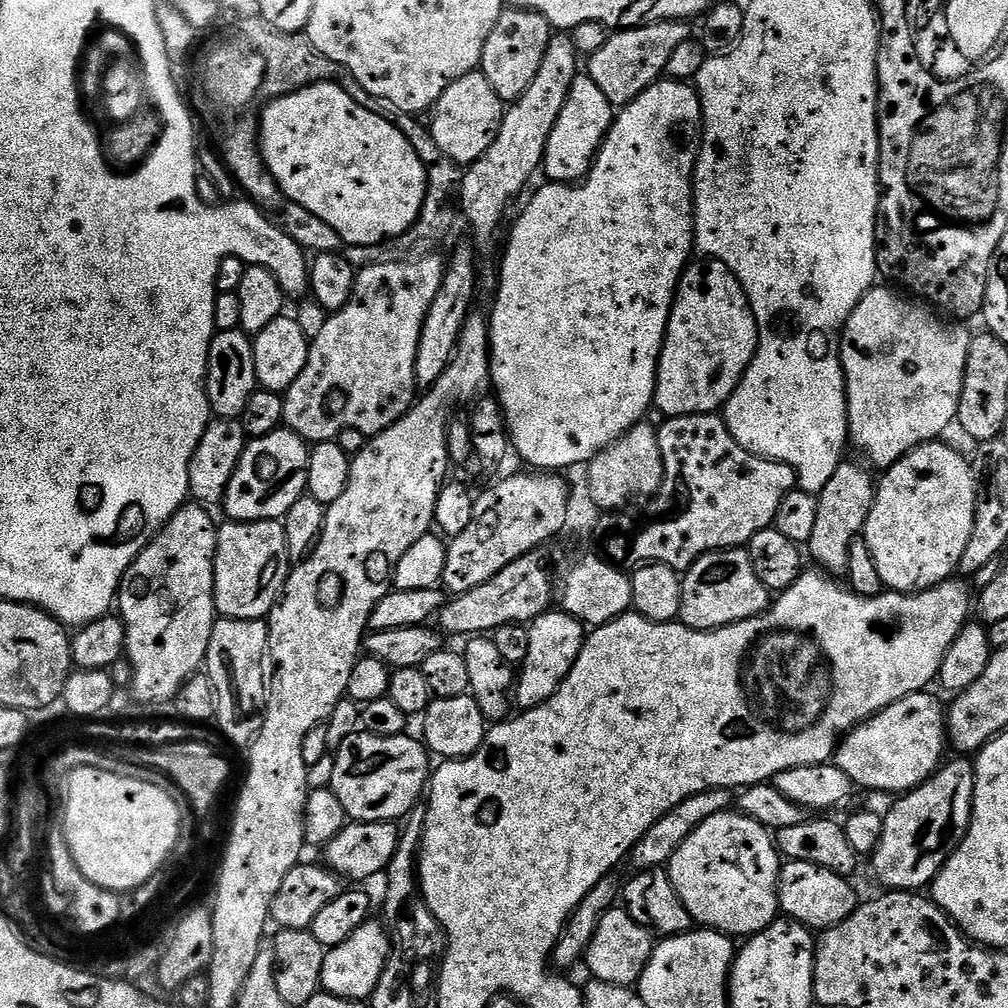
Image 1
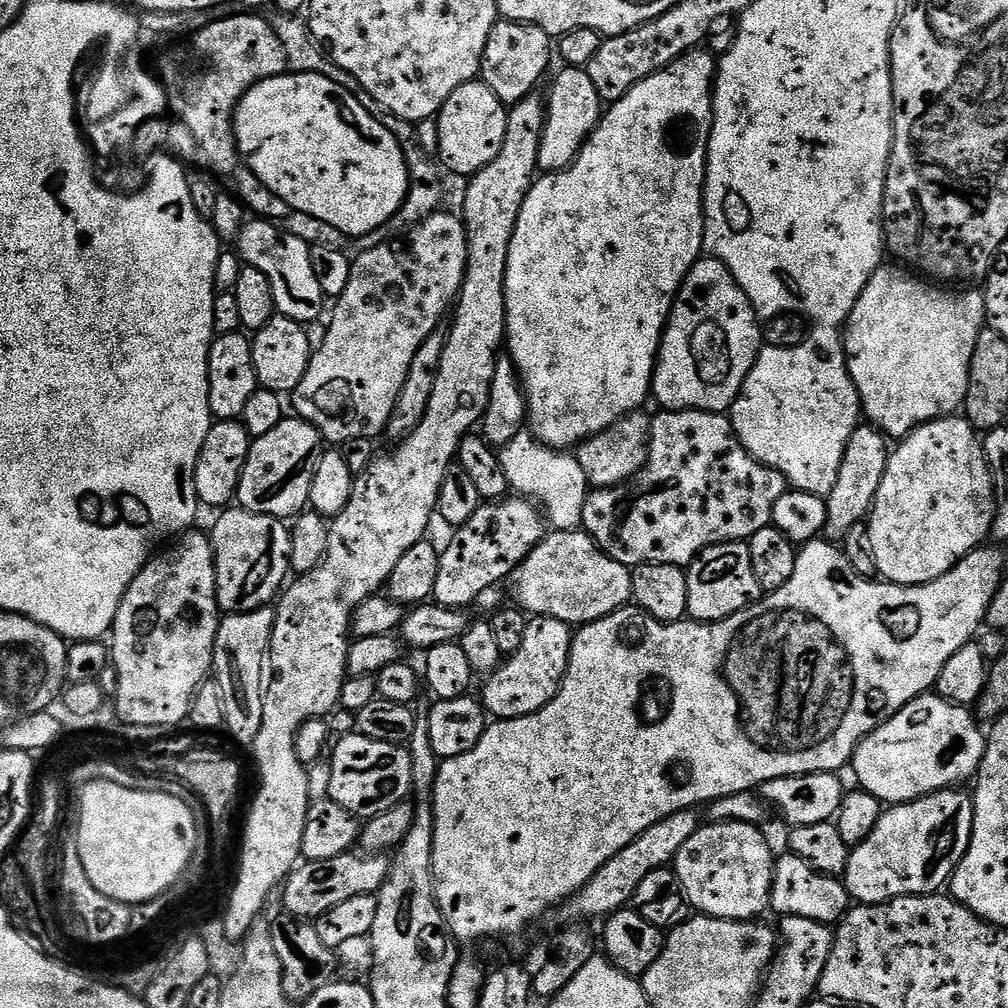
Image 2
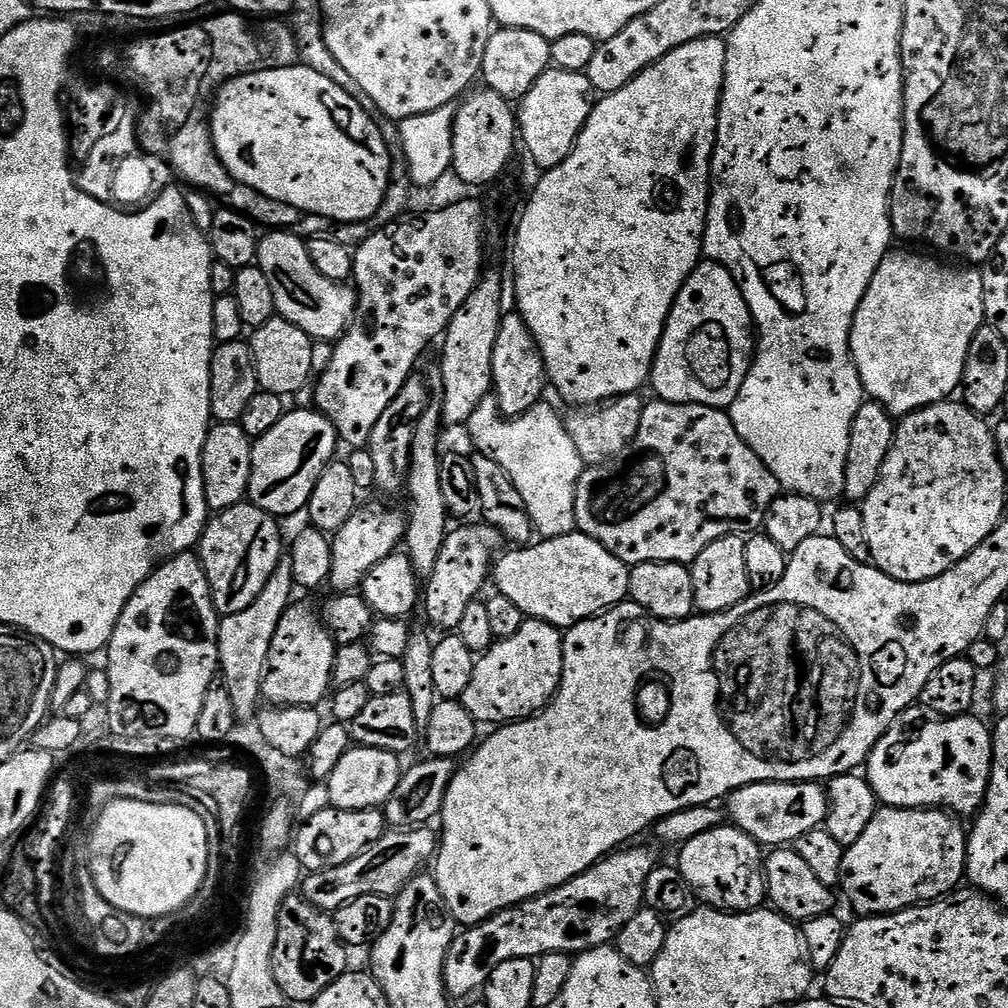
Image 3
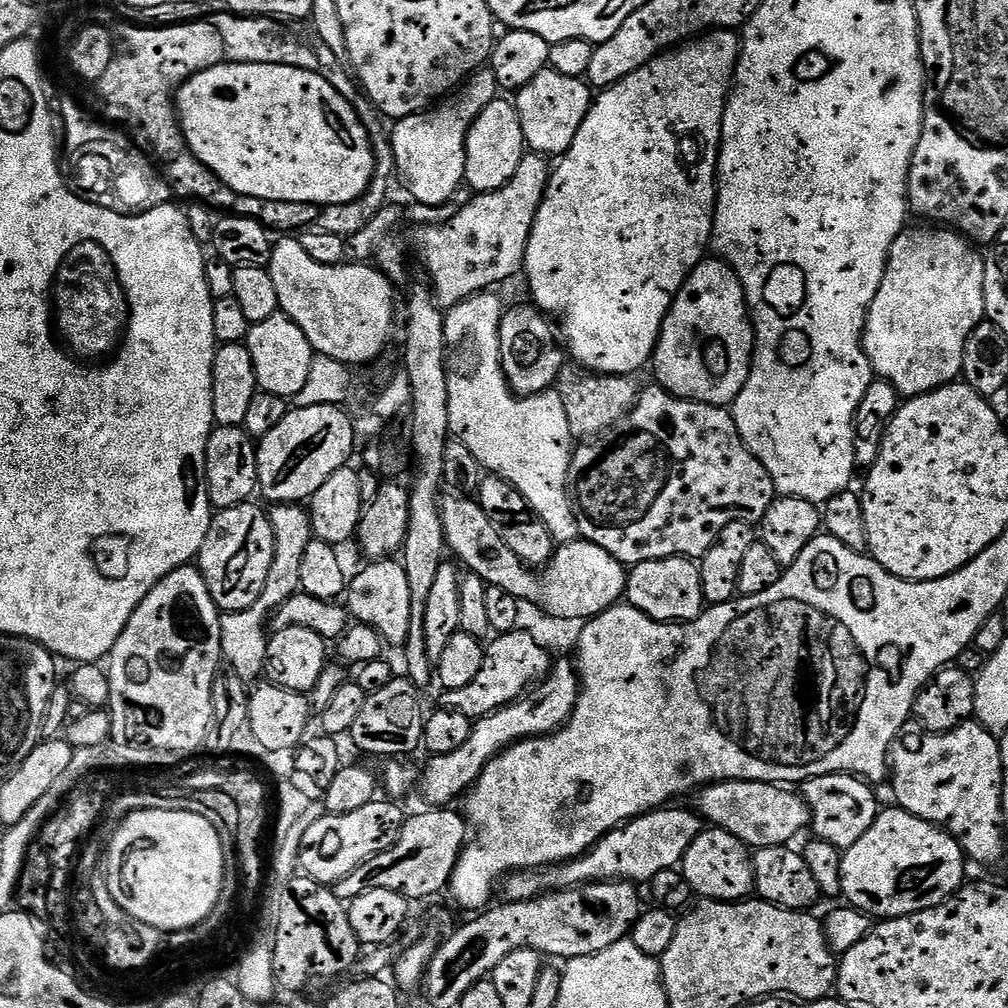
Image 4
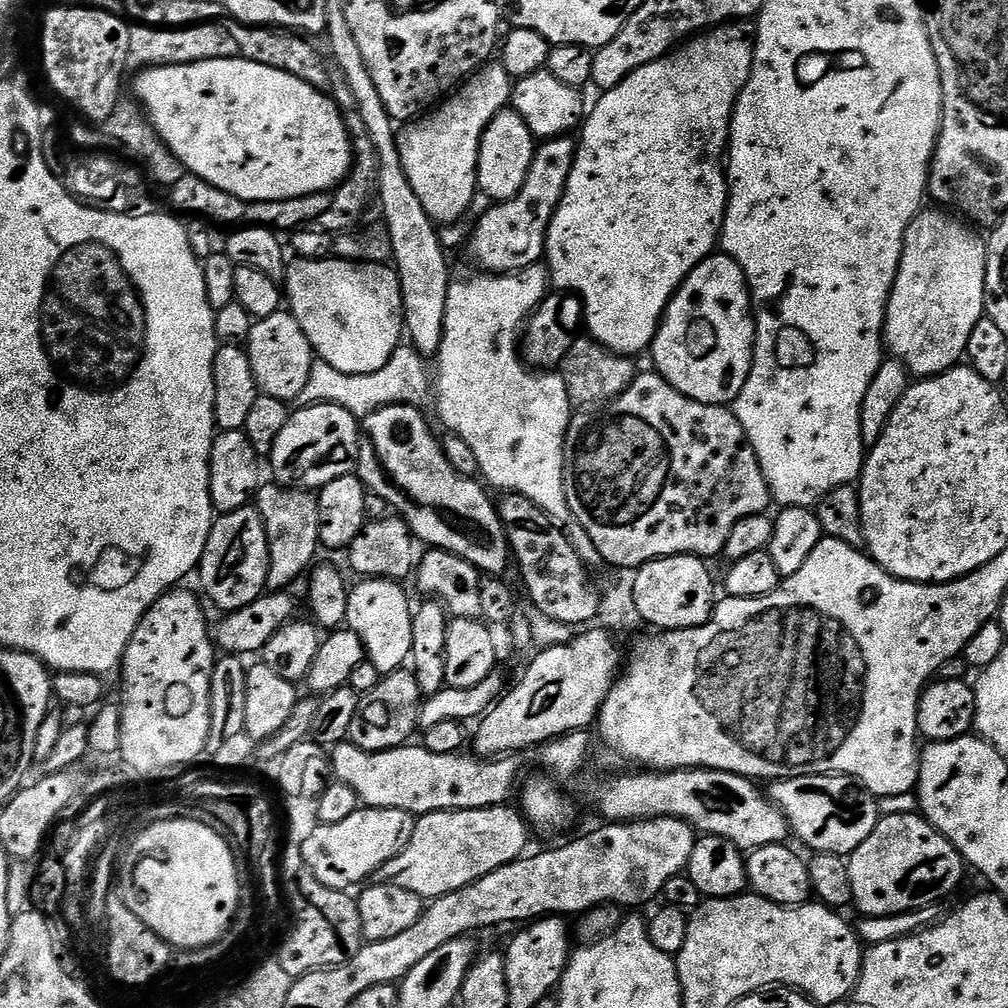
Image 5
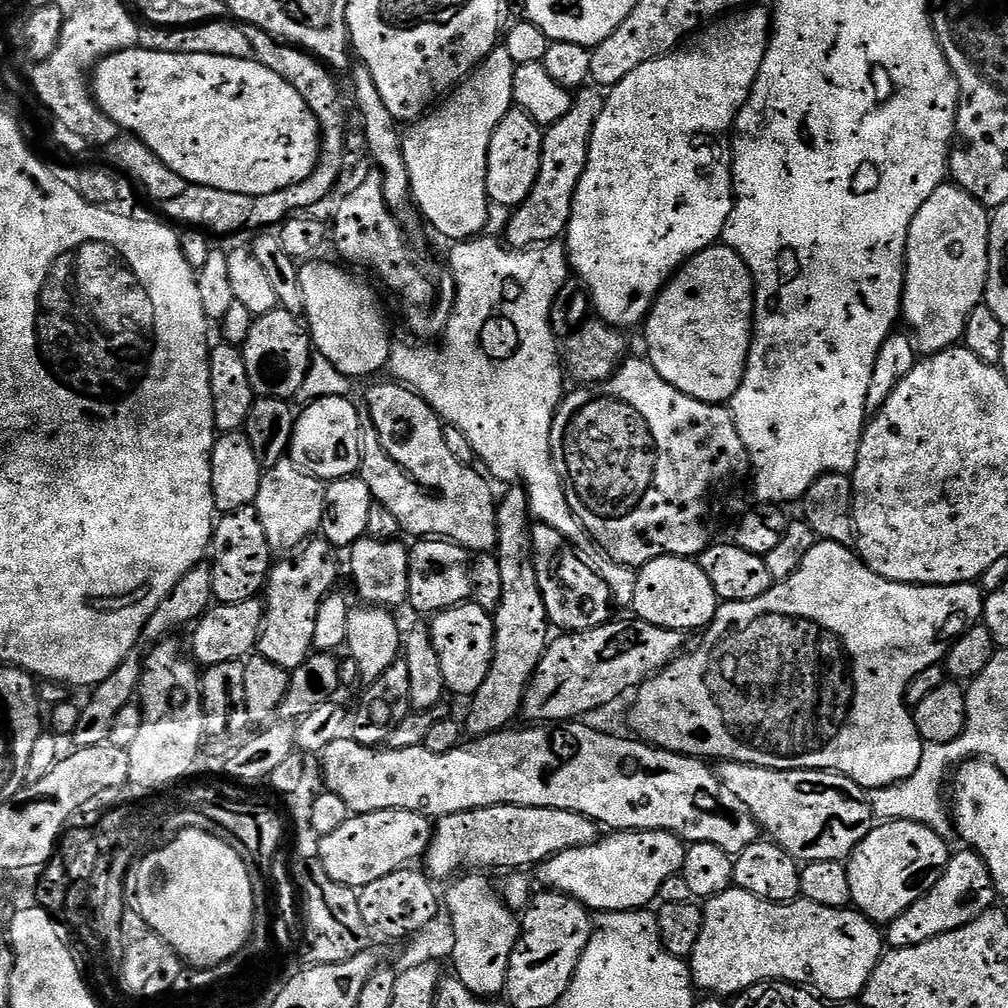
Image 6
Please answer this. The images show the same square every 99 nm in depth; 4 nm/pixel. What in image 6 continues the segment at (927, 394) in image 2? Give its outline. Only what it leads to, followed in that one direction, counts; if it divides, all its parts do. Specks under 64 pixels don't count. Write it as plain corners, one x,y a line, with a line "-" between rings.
945,182
922,202
922,210
910,222
910,234
904,255
903,323
908,323
914,343
921,353
935,354
959,345
964,339
970,314
985,299
988,286
988,225
989,209
978,203
966,190

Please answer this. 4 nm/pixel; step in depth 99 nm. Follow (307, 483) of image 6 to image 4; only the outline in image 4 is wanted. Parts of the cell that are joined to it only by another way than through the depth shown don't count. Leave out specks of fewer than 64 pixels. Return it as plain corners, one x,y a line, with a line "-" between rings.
273,504
267,509
268,521
274,530
274,562
270,566
270,574
266,574
266,586
262,586
262,594
250,606
241,612
230,612
221,615
223,659
227,667
235,670
238,678
245,682
256,682
261,679
270,632
266,625
275,612
276,607
286,598
300,591
302,582
302,557
306,546
314,539
312,535
312,518
307,507
300,504

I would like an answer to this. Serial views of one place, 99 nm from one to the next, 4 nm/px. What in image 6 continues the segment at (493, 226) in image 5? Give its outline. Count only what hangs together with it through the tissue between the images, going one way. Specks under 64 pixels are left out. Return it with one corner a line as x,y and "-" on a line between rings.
588,86
575,93
572,109
558,122
547,125
542,142
542,158
538,178
524,203
511,213
508,220
507,247
512,250
535,248
537,244
550,244
559,241
567,233
572,217
574,196
578,182
586,170
586,158
590,146
590,134
598,114
602,114
605,97
595,87

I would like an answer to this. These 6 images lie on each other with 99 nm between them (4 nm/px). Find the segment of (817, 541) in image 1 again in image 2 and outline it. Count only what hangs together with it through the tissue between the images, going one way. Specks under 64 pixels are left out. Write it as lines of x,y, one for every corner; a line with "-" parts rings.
864,422
850,434
850,442
846,442
846,450
842,454
842,466
838,470
838,482
834,482
834,490
826,498
828,513
823,535
829,541
843,541
851,528
867,521
872,504
878,494
878,486
882,482
882,474
886,474
886,466
890,455
890,440
879,428

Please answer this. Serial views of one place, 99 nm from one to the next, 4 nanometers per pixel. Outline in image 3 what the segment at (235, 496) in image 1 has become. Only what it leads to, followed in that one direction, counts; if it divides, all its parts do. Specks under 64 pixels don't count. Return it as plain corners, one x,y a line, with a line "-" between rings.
319,410
312,412
285,411
282,422
274,426
266,434
262,434
252,445
252,469
250,470
250,486
247,499
255,508
260,508
270,515
283,518
292,516
295,512
303,513
310,502
310,494
314,494
314,486
318,478
329,464
333,463
338,445
336,427
328,420
327,416

